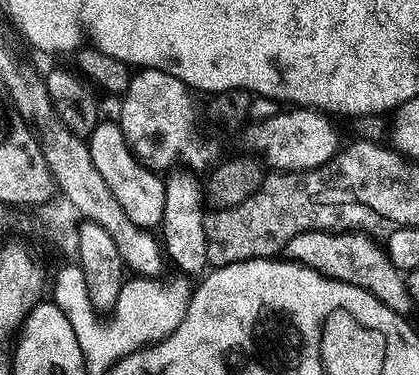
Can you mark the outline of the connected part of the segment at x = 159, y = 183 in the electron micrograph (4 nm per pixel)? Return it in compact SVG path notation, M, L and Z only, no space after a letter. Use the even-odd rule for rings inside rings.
M100 120L99 125L91 132L87 146L93 159L93 167L97 167L101 179L109 183L109 191L113 191L117 203L121 203L121 211L125 211L125 215L129 215L129 219L132 223L137 223L137 227L158 230L165 215L165 180L156 170L145 167L135 158L135 152L127 146L119 121Z

